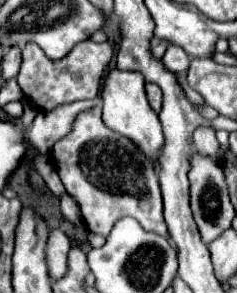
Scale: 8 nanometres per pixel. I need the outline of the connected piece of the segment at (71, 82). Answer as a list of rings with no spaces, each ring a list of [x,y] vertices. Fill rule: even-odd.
[[[83,41],[83,43],[77,43],[71,49],[71,53],[67,53],[63,59],[53,61],[41,51],[39,45],[27,43],[25,49],[22,50],[22,63],[19,75],[17,75],[17,83],[23,91],[23,95],[29,97],[39,109],[51,111],[59,105],[67,105],[77,99],[97,97],[111,57],[113,57],[113,49],[109,43]]]

